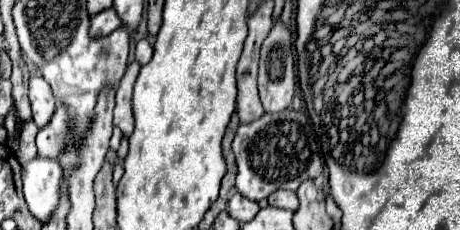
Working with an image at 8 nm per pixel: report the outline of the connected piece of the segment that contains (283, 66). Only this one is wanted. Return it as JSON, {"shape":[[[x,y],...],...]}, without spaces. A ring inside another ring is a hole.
{"shape":[[[280,21],[272,27],[270,35],[262,43],[260,73],[258,73],[258,91],[266,113],[286,111],[292,103],[296,91],[296,59],[294,59],[294,35],[290,27],[284,27]]]}

